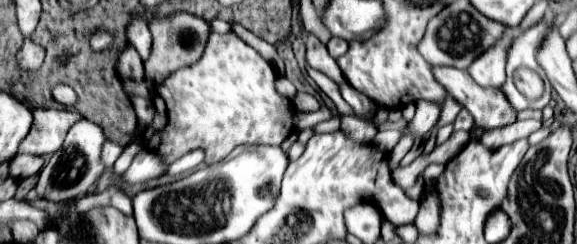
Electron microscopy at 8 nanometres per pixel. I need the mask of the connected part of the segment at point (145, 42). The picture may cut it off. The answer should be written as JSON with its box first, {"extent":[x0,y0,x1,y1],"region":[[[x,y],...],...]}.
{"extent":[126,17,152,59],"region":[[[130,17],[130,25],[126,27],[126,35],[128,35],[128,41],[130,45],[140,53],[142,59],[146,59],[150,55],[150,47],[152,47],[152,37],[150,37],[150,31],[148,31],[148,25],[144,19],[140,17]]]}

